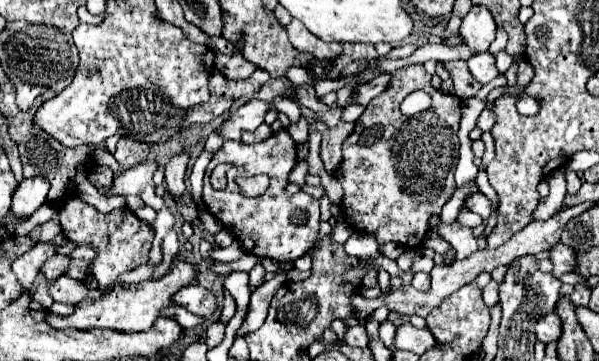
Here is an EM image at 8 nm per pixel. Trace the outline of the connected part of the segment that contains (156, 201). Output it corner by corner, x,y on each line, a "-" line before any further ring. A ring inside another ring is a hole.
144,161
136,167
130,167
126,171
122,171
120,175
114,177
112,187
104,193
106,197
112,195
138,195
148,207
152,207
154,211
160,211
164,205
162,197
156,197
154,193
154,181
152,175
158,169
156,161

